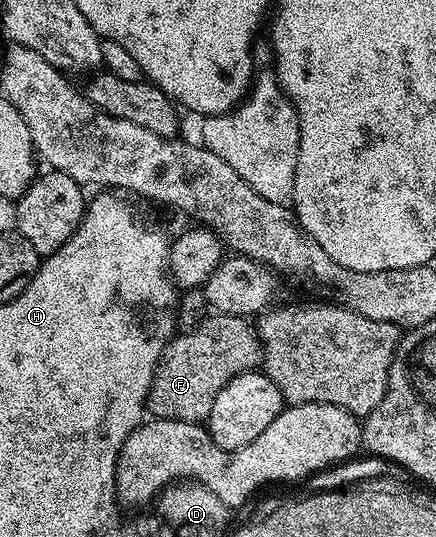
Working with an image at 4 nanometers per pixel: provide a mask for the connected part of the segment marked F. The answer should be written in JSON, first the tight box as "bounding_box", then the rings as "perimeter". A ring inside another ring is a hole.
{"bounding_box":[147,314,262,424],"perimeter":[[[212,314],[205,318],[192,332],[180,332],[164,347],[156,367],[152,385],[148,391],[147,411],[157,420],[181,420],[191,424],[207,421],[210,410],[214,410],[214,398],[222,394],[222,386],[230,383],[235,376],[251,372],[261,363],[262,349],[255,327],[252,328],[243,316]]]}

